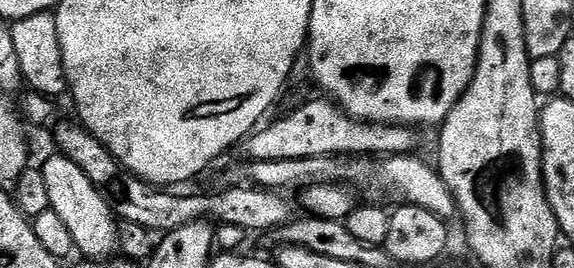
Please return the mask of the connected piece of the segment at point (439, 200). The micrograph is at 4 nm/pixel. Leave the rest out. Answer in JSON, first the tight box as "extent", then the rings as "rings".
{"extent":[352,155,457,221],"rings":[[[390,155],[379,161],[356,161],[352,167],[352,179],[368,194],[372,201],[389,199],[392,205],[407,205],[430,209],[439,219],[452,221],[457,218],[456,198],[450,193],[446,181],[442,181],[439,171],[431,162],[423,163],[411,155]]]}

